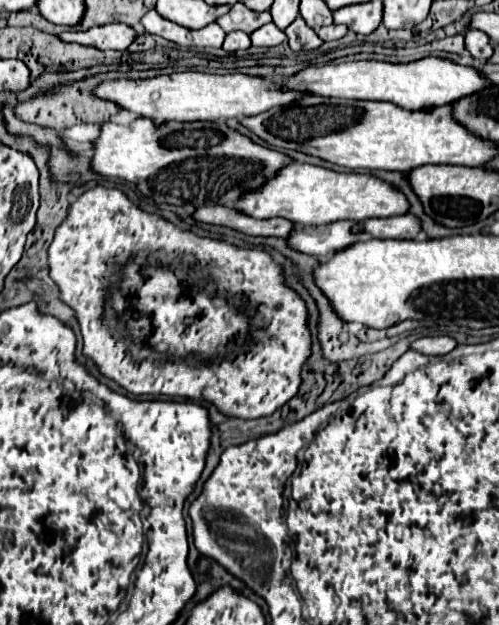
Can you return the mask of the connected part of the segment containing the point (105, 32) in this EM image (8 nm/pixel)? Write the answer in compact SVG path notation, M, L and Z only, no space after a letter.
M113 22L85 32L83 30L61 32L59 38L63 42L77 42L85 46L95 46L99 50L127 50L129 44L137 38L137 30L123 22Z

